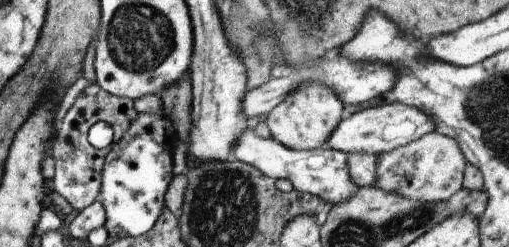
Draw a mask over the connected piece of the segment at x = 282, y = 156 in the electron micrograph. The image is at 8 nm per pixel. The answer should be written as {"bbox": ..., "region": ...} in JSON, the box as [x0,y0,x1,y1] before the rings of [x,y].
{"bbox":[231,128,358,205],"region":[[[246,128],[244,134],[234,145],[231,160],[239,160],[252,165],[274,180],[287,178],[295,190],[319,196],[333,205],[341,204],[352,198],[358,191],[358,185],[352,180],[348,170],[348,155],[339,150],[317,148],[314,150],[292,150],[281,143],[275,143],[273,137],[257,137],[254,129]]]}

